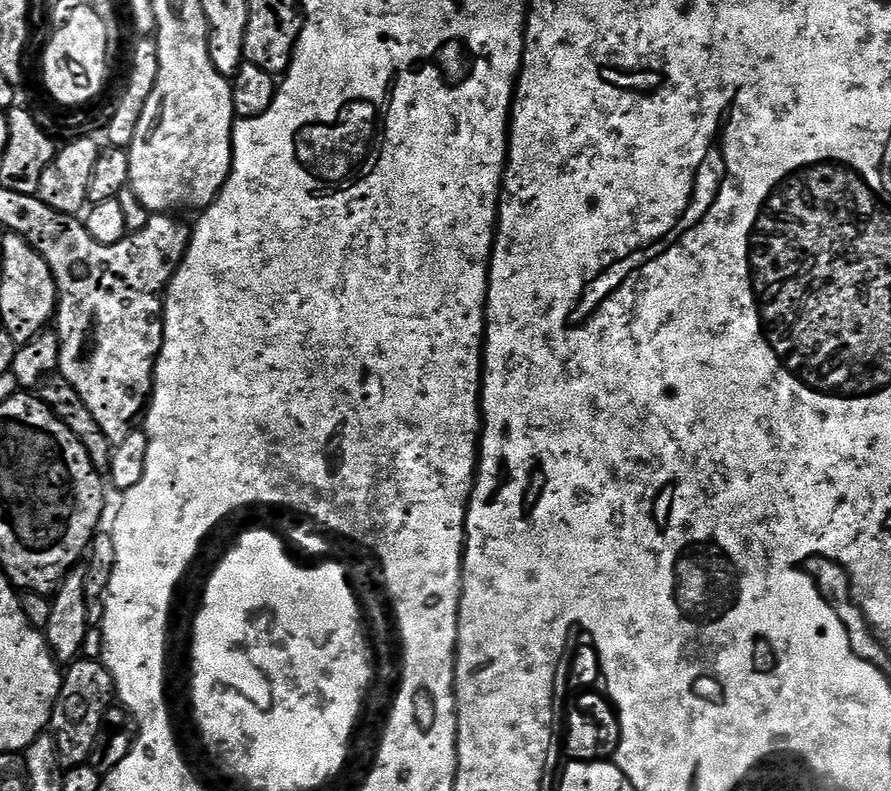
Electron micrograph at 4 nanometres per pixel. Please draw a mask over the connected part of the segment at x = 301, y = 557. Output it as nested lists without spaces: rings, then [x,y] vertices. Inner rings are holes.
[[[268,500],[264,506],[275,515],[270,526],[290,542],[292,564],[301,569],[310,564],[316,564],[318,568],[336,567],[345,575],[345,588],[356,600],[362,638],[368,638],[368,648],[376,648],[376,686],[398,686],[408,680],[408,640],[404,640],[404,624],[400,624],[396,599],[392,596],[392,588],[388,588],[384,556],[380,556],[372,544],[360,540],[360,536],[348,536],[348,532],[324,524],[324,520],[312,516],[308,508],[296,508],[296,504],[284,504],[284,500]]]

